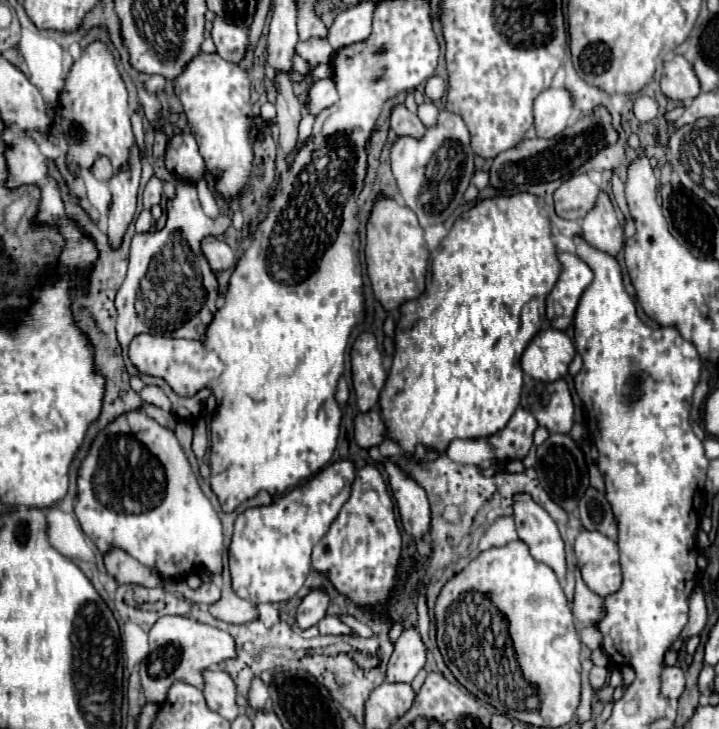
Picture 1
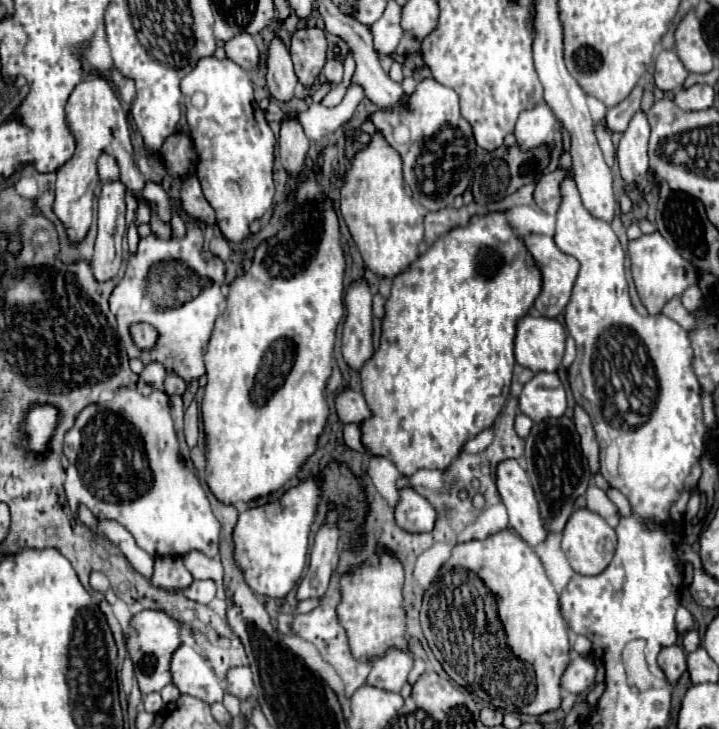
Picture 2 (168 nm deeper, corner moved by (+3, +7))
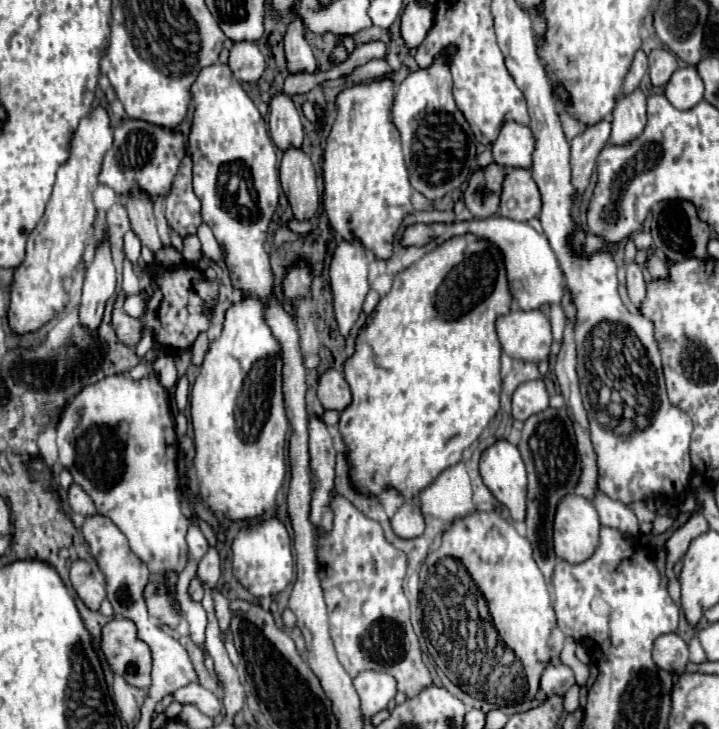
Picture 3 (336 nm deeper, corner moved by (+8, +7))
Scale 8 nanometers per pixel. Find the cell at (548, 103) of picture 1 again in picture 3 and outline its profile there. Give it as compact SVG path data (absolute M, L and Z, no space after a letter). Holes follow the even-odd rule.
M506 122L500 130L498 140L492 144L492 154L494 154L494 162L504 164L506 168L530 168L534 148L536 148L536 138L530 126L518 124L518 122Z

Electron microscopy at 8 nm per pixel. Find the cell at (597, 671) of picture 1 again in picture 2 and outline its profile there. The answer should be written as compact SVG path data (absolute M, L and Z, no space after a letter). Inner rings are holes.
M573 654L567 670L561 676L561 688L571 694L585 694L593 688L593 684L595 684L595 666L587 658Z

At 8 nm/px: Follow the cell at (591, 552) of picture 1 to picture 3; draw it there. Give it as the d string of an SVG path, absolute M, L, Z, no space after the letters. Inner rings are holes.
M566 496L556 510L554 520L554 552L568 564L586 562L600 542L600 518L590 500L582 496Z

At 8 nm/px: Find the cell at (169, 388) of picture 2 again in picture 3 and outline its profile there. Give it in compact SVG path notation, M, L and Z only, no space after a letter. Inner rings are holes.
M160 356L156 362L154 362L154 372L160 380L160 384L166 388L166 390L172 390L178 382L178 376L176 376L176 366L174 366L174 360L172 356Z

